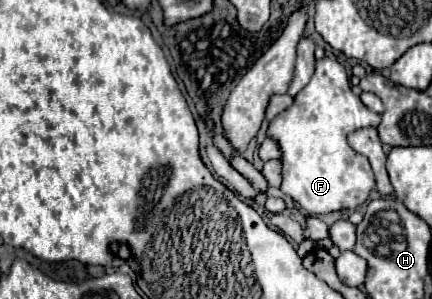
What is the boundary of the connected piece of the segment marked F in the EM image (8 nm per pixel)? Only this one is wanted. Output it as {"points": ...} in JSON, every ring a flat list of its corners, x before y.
{"points":[[316,59,310,83,294,97,290,107,268,123,268,137,280,147,280,189,308,215,356,209,366,203,374,187,374,173,370,161,364,155,358,155,346,137,362,127,376,127,378,121,380,115,366,109,360,97,352,93,346,69,336,59]]}

